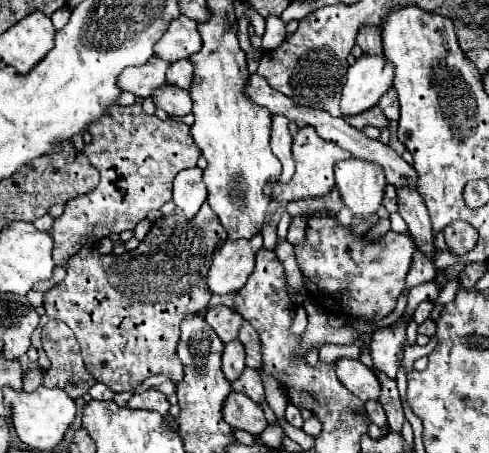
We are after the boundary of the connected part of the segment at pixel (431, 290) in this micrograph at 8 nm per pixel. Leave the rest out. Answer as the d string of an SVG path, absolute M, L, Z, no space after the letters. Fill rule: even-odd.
M435 280L412 288L408 295L407 316L413 317L417 306L423 301L434 302L439 296L440 288Z

